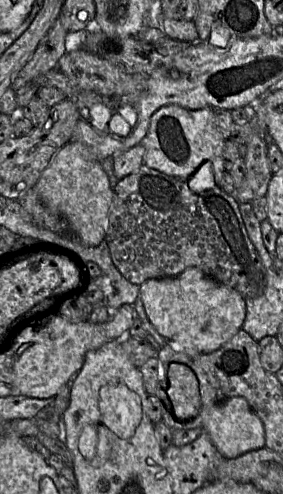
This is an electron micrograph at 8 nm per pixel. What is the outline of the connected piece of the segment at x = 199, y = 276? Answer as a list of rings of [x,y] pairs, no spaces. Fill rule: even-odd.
[[[196,267],[175,277],[151,278],[140,285],[146,314],[169,345],[186,352],[210,353],[226,344],[242,329],[246,299],[238,291],[217,282]]]

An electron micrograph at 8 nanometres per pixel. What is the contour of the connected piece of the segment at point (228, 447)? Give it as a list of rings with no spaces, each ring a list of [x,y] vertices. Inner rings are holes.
[[[234,396],[215,404],[204,418],[205,431],[224,458],[236,458],[244,453],[265,447],[265,429],[262,420],[252,410],[248,401]]]

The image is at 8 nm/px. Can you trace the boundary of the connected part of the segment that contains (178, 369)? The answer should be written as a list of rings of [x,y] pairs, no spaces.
[[[170,363],[167,369],[167,396],[174,415],[179,419],[193,419],[201,410],[199,381],[186,364]]]

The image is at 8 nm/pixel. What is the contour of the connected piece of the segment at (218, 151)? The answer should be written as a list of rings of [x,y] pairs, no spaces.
[[[176,104],[159,108],[151,117],[149,130],[143,141],[145,148],[143,162],[178,180],[188,180],[202,163],[209,163],[213,177],[220,186],[224,174],[223,148],[224,138],[214,124],[213,108],[189,110]]]

